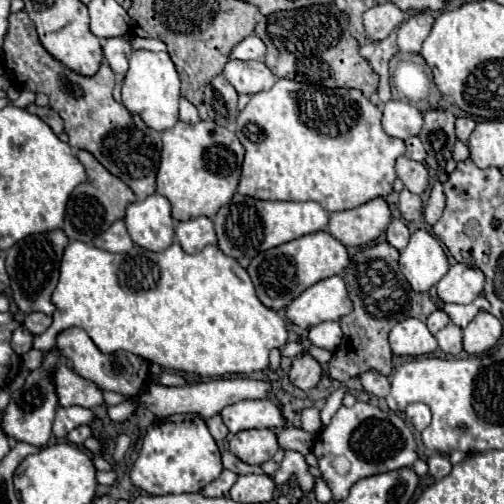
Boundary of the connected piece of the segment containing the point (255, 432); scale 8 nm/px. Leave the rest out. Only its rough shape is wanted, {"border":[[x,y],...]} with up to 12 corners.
{"border":[[246,429],[230,437],[230,451],[248,465],[278,451],[272,429]]}

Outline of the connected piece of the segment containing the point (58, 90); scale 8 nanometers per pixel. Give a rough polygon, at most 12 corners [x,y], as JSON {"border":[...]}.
{"border":[[24,11],[4,65],[44,93],[70,145],[138,201],[154,193],[160,133],[112,99],[104,61],[82,77],[54,59]]}

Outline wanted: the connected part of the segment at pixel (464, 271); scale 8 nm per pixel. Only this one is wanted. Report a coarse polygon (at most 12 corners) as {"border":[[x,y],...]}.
{"border":[[456,263],[438,281],[444,303],[470,303],[482,293],[482,271]]}

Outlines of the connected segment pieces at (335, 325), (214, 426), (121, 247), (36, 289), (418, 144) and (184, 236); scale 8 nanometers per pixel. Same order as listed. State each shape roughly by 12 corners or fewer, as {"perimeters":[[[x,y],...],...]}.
{"perimeters":[[[338,321],[310,329],[308,339],[322,349],[336,349],[342,341]],[[214,415],[206,425],[216,441],[228,435],[220,415]],[[122,219],[92,243],[104,251],[126,253],[134,245]],[[64,231],[30,235],[6,251],[24,315],[54,313]],[[418,137],[406,139],[406,157],[424,161],[422,141]],[[208,217],[176,223],[176,239],[186,253],[216,243]]]}

